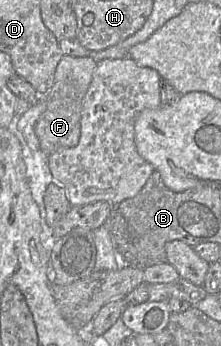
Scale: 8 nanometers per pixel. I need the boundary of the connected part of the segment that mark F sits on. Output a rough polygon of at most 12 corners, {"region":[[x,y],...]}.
{"region":[[62,56],[35,124],[47,156],[75,147],[97,63]]}

